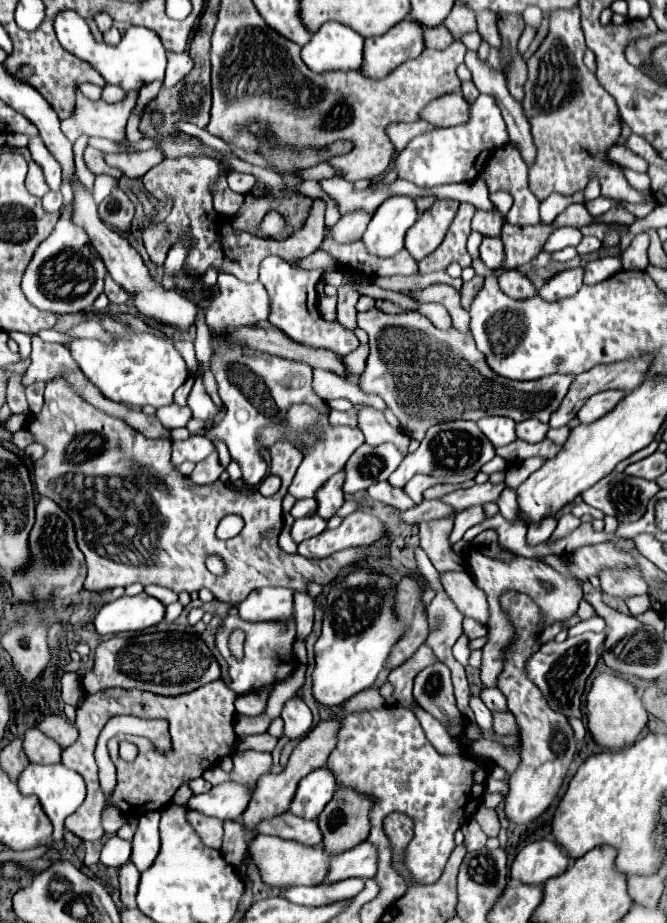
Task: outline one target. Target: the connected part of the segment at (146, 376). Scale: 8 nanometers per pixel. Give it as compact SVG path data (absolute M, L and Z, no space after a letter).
M102 316L100 324L104 328L106 334L110 334L112 338L116 338L114 344L104 344L102 340L74 340L70 344L70 354L76 360L76 364L80 366L80 370L84 372L84 376L108 398L132 408L144 408L146 404L154 406L154 408L162 408L172 404L172 394L176 392L176 388L180 388L186 382L186 364L184 358L180 356L180 352L174 348L172 342L160 338L154 332L136 332L132 330L130 324L124 324L124 320L116 320L114 316Z

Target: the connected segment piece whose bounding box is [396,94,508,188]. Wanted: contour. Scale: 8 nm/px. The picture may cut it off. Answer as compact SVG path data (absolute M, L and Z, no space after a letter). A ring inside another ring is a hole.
M480 94L476 102L470 106L470 122L464 126L452 128L436 128L428 134L416 136L398 156L396 170L398 178L410 180L416 186L438 186L450 182L470 182L477 178L483 170L490 154L497 148L508 144L508 132L504 128L504 118L500 114L498 104L492 96Z

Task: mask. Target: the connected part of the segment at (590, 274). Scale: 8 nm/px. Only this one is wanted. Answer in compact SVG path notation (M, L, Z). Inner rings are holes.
M606 258L588 262L584 266L584 284L594 286L594 284L598 284L602 280L606 280Z

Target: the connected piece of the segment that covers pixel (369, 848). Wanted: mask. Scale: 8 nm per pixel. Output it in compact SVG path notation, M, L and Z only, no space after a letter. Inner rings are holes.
M368 840L354 846L352 850L346 850L342 854L336 854L330 862L328 880L338 882L344 878L374 878L378 872L378 852L376 846Z

